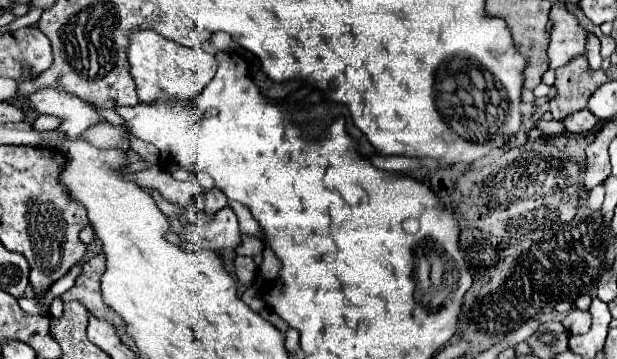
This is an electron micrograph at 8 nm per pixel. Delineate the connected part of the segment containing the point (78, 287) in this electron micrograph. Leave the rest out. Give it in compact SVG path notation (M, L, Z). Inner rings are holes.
M101 253L101 255L89 259L89 261L83 265L83 269L81 269L75 285L73 285L67 293L61 295L61 297L63 297L61 301L63 301L63 303L65 303L65 301L71 301L71 299L81 301L83 305L87 305L87 309L89 309L95 317L101 317L103 321L111 321L111 325L123 325L121 317L119 317L117 313L113 313L113 311L103 303L103 299L101 299L99 279L101 279L103 271L105 271L105 257L103 257L103 253Z

